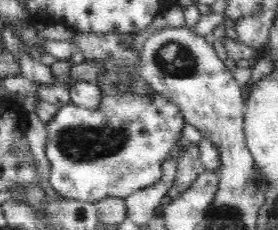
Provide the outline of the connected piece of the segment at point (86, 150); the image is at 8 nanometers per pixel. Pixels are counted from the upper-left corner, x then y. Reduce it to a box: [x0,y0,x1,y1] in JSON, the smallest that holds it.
[45,89,186,202]

